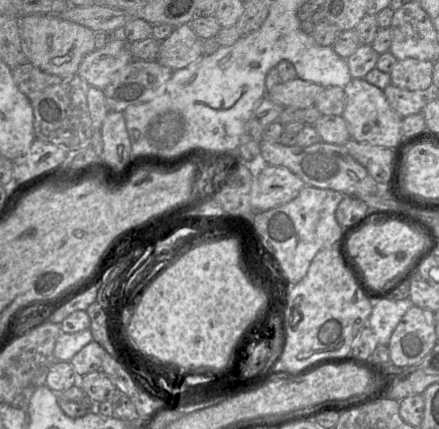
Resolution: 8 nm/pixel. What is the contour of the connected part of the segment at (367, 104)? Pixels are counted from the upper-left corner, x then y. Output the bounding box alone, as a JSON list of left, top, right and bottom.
[342,78,403,149]

